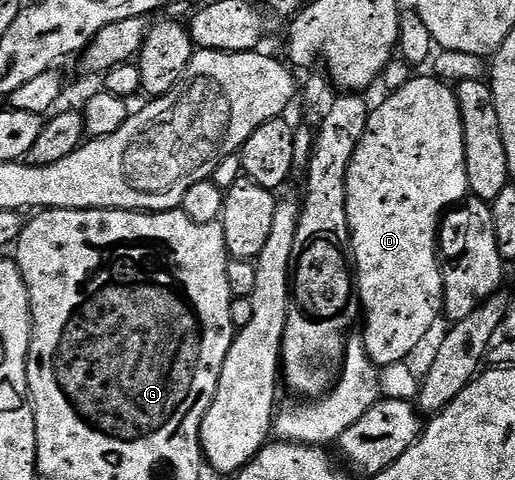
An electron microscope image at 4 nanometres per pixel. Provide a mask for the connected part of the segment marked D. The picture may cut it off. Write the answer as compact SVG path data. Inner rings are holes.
M414 75L402 88L396 89L381 105L372 109L369 118L369 128L359 142L345 179L347 186L347 214L349 215L349 239L351 241L351 260L355 265L355 292L359 304L365 307L365 337L363 343L374 364L382 369L395 364L404 364L408 356L425 340L425 335L433 328L437 319L442 319L445 303L445 278L443 264L439 259L439 225L442 223L445 211L452 204L460 205L470 195L469 179L467 178L467 162L465 161L465 126L461 117L461 106L457 101L457 93L444 80L438 80L436 75Z

